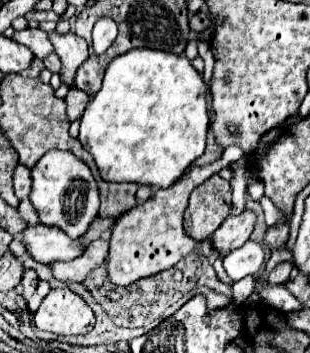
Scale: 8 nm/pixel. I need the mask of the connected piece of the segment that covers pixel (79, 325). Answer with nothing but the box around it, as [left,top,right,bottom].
[33,288,95,336]

